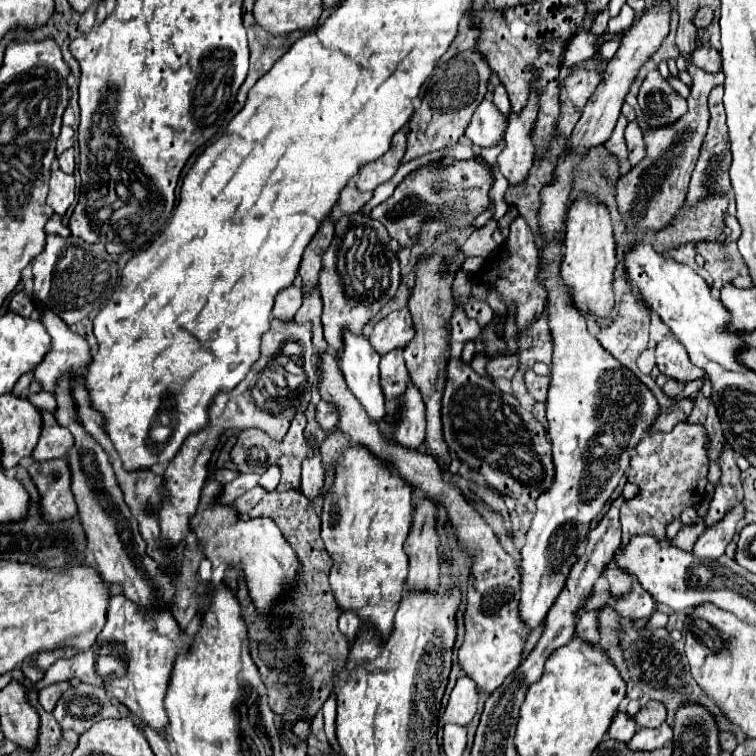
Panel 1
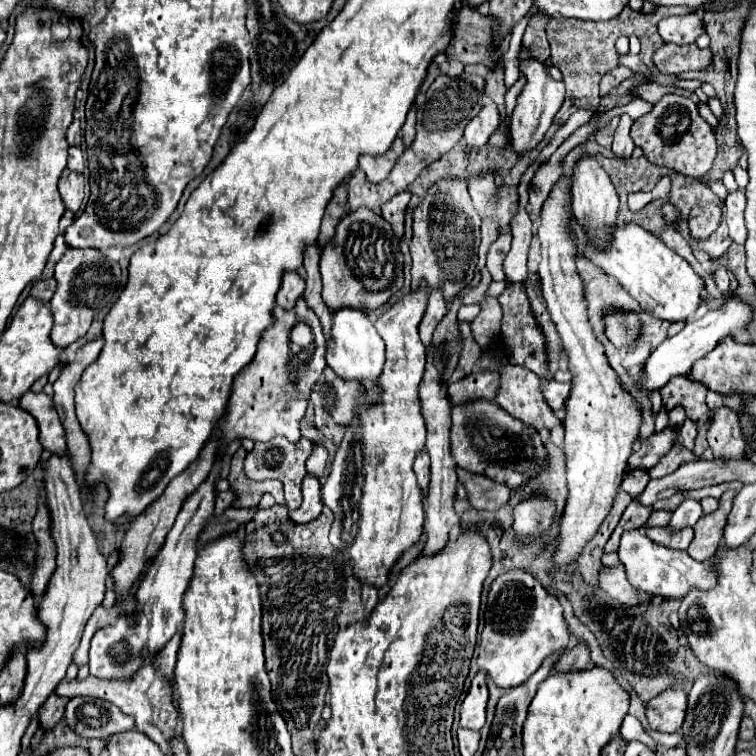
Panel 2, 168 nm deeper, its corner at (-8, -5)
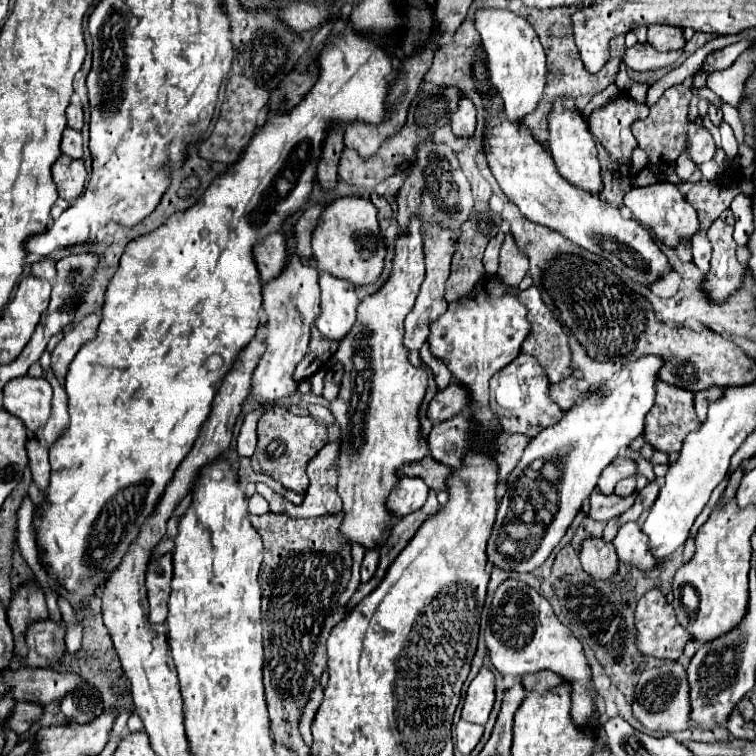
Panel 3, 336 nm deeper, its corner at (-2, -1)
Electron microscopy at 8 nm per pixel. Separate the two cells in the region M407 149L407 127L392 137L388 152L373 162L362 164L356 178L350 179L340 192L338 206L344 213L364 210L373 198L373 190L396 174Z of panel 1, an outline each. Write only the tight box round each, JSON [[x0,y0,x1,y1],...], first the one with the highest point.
[[355,127,407,192],[337,178,373,213]]

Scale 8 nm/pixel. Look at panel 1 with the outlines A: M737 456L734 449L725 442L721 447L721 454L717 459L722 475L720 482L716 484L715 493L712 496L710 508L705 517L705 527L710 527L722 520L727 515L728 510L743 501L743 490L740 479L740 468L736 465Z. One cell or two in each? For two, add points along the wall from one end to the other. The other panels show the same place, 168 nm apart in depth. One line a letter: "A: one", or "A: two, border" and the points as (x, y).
A: one

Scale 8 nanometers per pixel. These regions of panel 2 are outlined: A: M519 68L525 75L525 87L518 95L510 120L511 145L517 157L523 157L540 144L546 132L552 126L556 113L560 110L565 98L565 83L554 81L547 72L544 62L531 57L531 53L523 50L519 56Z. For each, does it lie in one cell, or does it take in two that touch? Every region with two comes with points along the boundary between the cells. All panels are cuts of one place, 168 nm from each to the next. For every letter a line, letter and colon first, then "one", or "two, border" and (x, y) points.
A: one

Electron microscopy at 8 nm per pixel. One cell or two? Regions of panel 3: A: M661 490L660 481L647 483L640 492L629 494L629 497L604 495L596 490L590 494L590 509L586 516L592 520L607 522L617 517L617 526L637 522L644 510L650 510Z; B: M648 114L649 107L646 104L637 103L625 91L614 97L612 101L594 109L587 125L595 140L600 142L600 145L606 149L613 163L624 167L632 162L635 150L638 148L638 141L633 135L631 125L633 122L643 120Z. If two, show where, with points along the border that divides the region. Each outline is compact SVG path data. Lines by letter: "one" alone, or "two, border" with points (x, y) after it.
A: two, border (637, 492), (633, 503), (617, 518)
B: one

